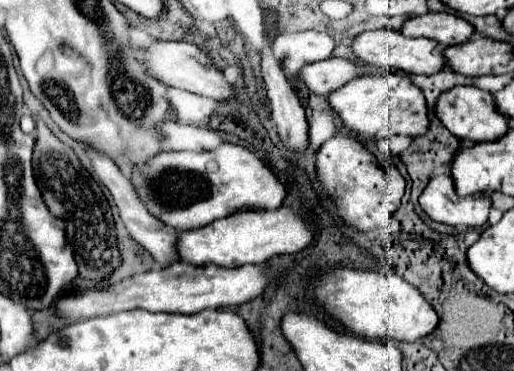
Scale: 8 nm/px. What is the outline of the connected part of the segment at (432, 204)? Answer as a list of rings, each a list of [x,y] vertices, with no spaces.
[[[438,175],[430,179],[422,191],[420,205],[432,221],[452,225],[456,229],[478,229],[488,221],[492,201],[490,193],[458,197],[452,187],[452,177]]]

